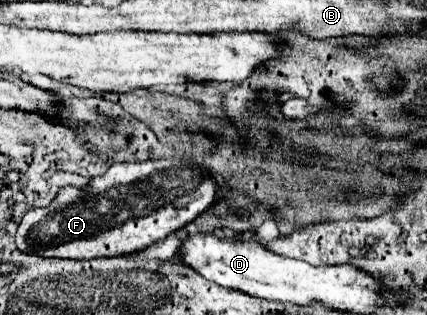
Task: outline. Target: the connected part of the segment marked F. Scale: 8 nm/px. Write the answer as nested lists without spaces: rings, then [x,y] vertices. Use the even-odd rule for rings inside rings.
[[[174,157],[148,159],[142,163],[114,163],[104,175],[92,177],[84,187],[62,187],[48,207],[30,209],[18,225],[16,247],[24,253],[58,259],[96,259],[128,255],[186,227],[208,207],[212,207],[218,195],[226,195],[226,187],[224,183],[218,183],[208,165]]]

